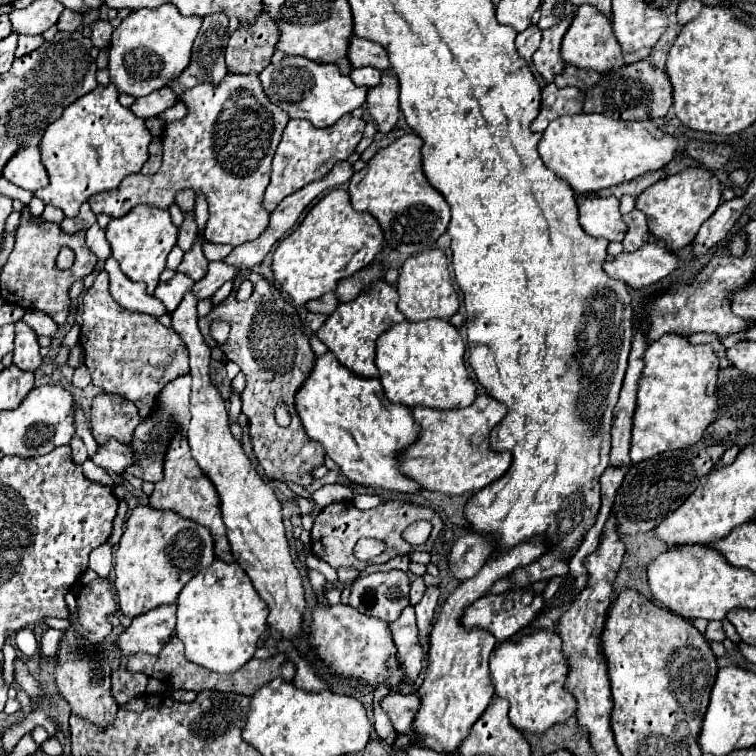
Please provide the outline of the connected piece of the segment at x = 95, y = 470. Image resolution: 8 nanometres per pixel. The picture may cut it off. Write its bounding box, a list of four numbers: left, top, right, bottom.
[82,459,112,487]

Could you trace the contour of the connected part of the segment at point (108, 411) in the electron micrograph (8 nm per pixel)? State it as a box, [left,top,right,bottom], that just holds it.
[90,393,140,443]

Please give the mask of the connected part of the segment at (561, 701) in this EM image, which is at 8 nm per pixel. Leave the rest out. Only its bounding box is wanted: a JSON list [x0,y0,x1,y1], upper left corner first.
[490,631,576,735]

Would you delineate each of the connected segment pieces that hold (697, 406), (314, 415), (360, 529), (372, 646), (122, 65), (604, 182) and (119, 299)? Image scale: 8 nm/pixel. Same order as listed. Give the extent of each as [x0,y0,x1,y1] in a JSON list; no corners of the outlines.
[[630,333,718,463],[294,351,420,493],[310,501,444,571],[310,605,402,691],[110,5,202,97],[538,113,676,193],[106,257,168,315]]

